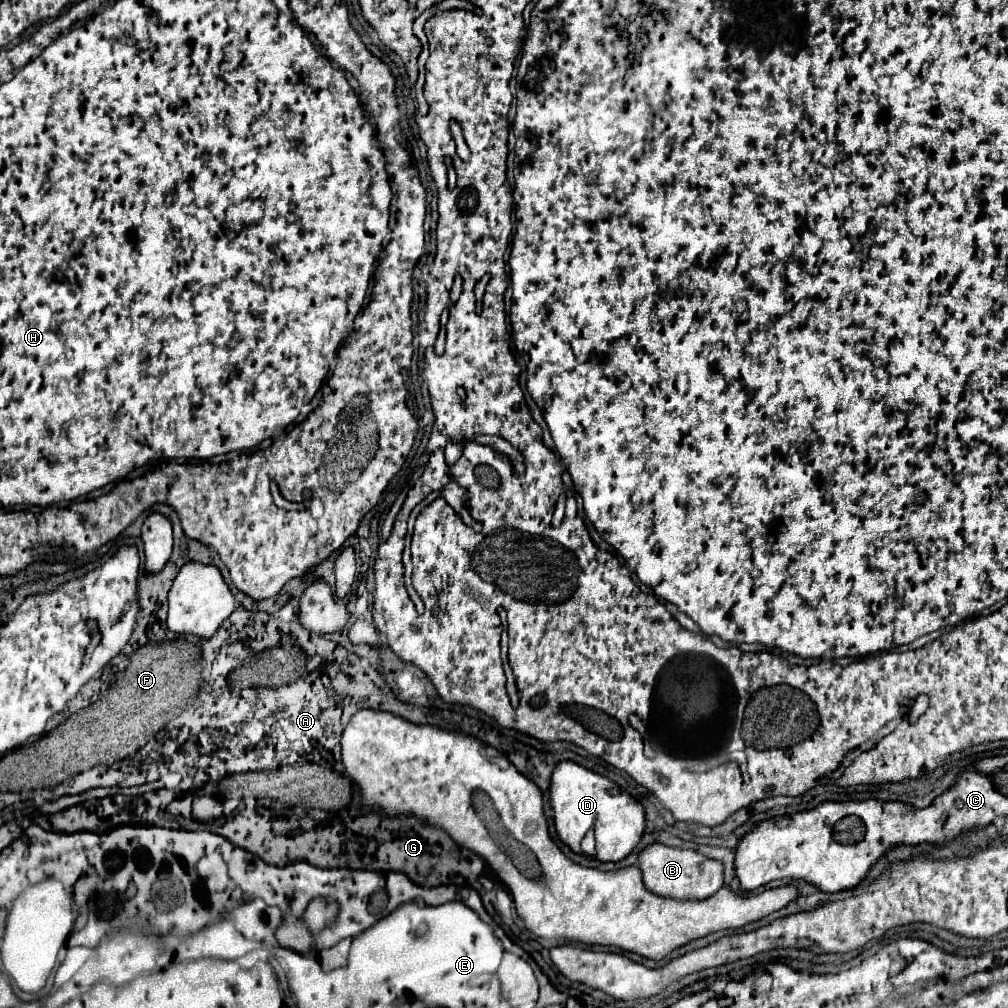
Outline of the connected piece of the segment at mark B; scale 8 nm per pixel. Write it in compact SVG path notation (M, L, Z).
M651 844L637 856L637 866L643 874L643 884L657 896L675 900L703 900L715 894L723 886L723 864L701 856L693 850L669 848L663 844Z

